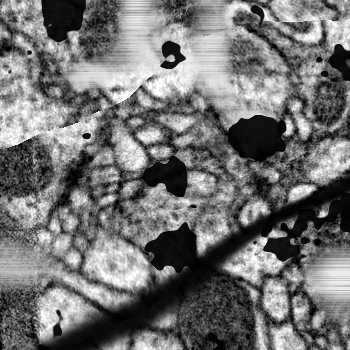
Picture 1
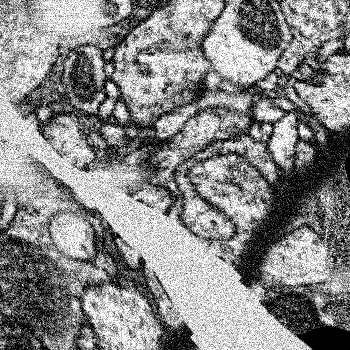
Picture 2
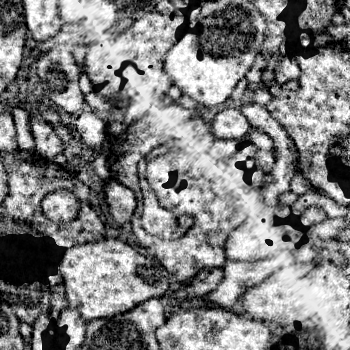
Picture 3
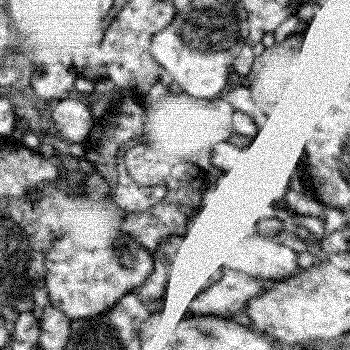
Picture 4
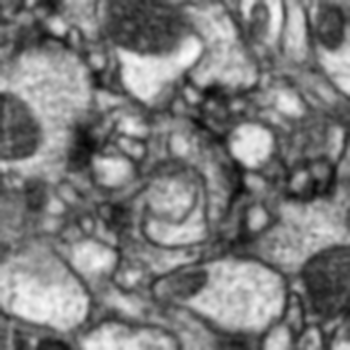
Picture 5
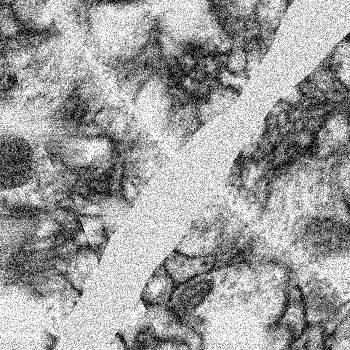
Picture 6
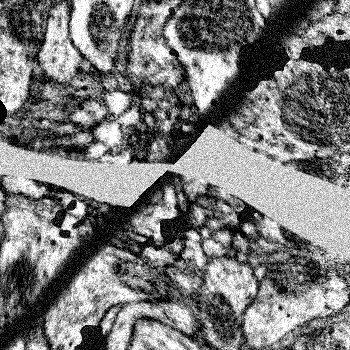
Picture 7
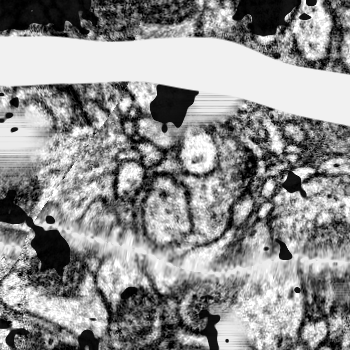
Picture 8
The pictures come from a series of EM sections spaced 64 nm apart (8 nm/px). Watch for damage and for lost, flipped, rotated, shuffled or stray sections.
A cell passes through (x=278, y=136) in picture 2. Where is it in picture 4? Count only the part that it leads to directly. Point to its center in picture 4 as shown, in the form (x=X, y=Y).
(x=230, y=159)

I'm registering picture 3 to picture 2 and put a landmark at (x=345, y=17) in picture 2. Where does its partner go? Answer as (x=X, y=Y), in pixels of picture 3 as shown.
(x=329, y=6)

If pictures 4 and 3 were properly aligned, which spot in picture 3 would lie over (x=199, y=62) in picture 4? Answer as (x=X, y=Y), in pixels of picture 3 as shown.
(x=206, y=70)

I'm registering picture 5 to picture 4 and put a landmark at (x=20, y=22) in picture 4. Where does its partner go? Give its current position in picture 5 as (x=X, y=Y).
(x=299, y=42)

